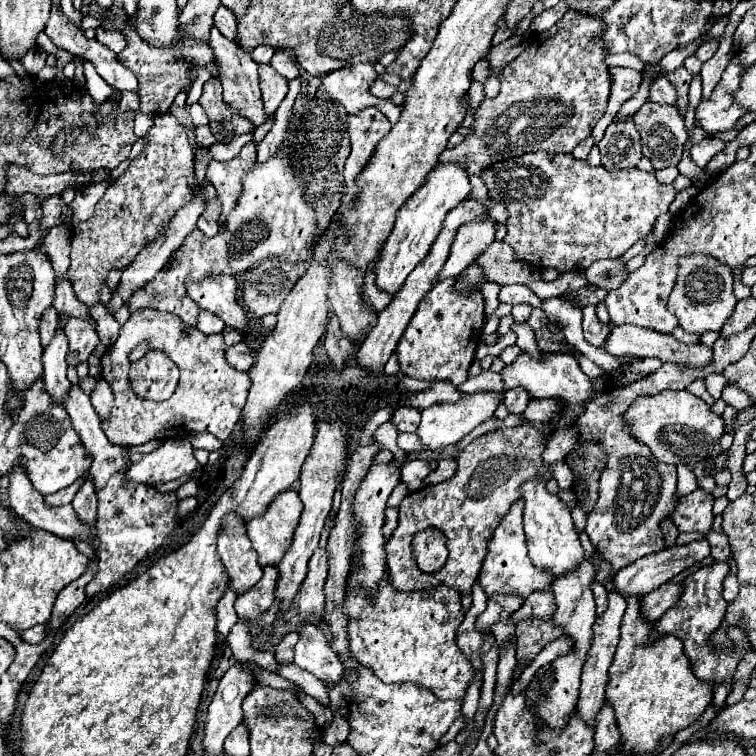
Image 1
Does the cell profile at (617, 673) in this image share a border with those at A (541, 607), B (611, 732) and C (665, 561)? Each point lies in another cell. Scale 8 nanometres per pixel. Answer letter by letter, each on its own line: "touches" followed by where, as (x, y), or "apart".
A: apart
B: touches (614, 719)
C: touches (633, 594)

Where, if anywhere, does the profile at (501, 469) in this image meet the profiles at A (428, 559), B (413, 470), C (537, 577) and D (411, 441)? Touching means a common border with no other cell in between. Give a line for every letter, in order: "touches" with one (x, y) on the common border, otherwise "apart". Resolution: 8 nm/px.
A: touches (414, 555)
B: touches (418, 489)
C: touches (492, 535)
D: apart

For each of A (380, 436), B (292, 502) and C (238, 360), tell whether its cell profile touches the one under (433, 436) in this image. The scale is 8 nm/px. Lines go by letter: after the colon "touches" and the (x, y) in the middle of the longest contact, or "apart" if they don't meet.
A: apart
B: apart
C: apart

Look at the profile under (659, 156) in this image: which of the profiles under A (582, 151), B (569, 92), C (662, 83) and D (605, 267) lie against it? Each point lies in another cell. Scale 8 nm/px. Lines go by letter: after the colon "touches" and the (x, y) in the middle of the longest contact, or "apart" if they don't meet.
A: apart
B: apart
C: touches (661, 104)
D: apart

